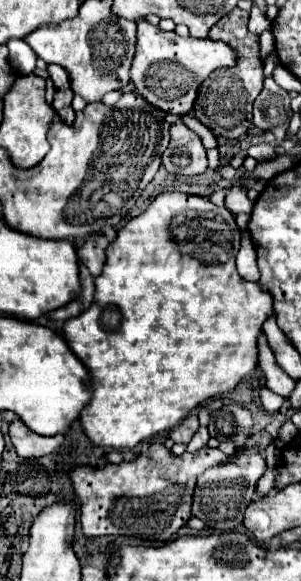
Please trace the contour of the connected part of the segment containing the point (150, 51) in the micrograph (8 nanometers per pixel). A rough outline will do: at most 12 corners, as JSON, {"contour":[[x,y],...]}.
{"contour":[[142,19],[130,81],[182,117],[210,73],[234,67],[224,41],[178,37]]}

